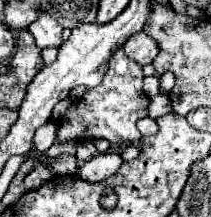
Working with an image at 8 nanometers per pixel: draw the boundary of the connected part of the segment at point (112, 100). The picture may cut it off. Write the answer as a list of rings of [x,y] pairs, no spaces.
[[[122,49],[112,55],[112,63],[102,79],[102,83],[94,89],[86,89],[86,93],[74,101],[66,115],[58,123],[54,143],[68,143],[68,141],[88,141],[88,139],[106,139],[112,145],[124,143],[140,143],[142,135],[136,127],[138,119],[148,115],[148,95],[142,91],[142,67],[126,57]]]

